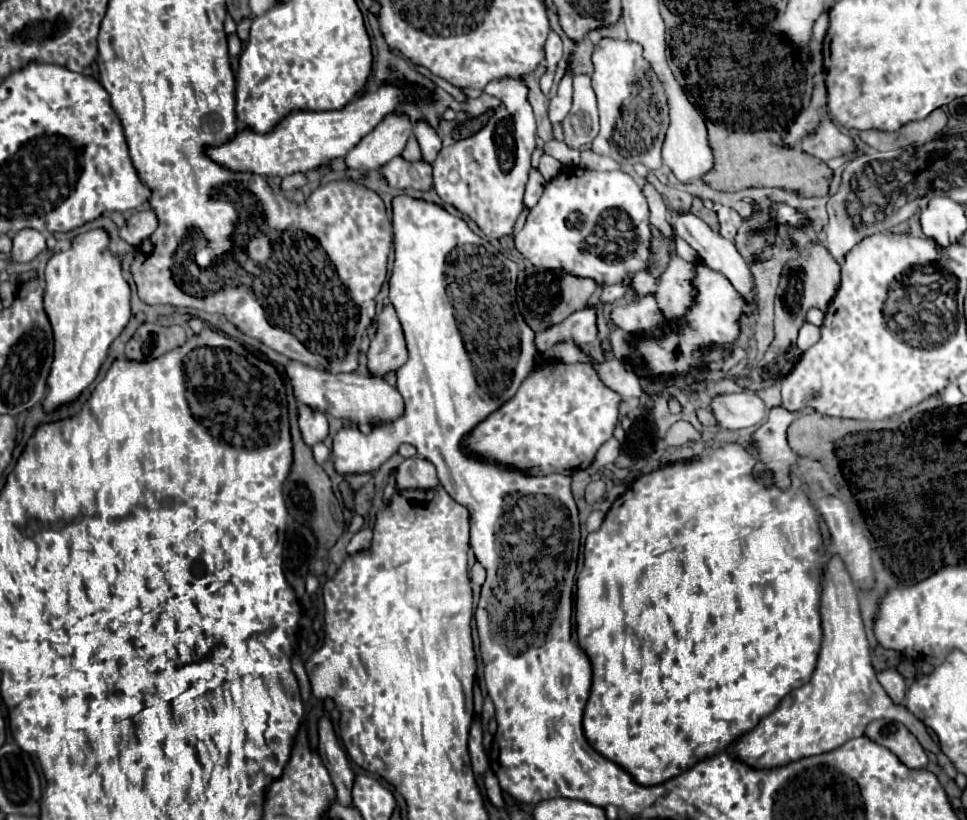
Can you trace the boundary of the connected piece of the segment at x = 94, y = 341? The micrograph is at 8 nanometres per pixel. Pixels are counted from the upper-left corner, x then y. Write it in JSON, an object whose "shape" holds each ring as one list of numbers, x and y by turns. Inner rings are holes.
{"shape":[[92,229,72,239,72,247,66,251,56,251,44,271,44,309,50,317,54,329,54,361,48,377,48,395,44,399,44,409,54,411,62,403,74,401,98,375,98,369,108,353,110,343,122,333,130,319,130,285,122,277,120,259,108,249,110,235,106,229]]}

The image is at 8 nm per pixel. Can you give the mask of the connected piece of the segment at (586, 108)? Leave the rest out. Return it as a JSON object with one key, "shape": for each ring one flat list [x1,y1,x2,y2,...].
{"shape":[[580,73,574,75,572,85,572,109,562,121,564,125,564,143,572,149,580,149,599,133,599,115,596,109,596,95,590,85,590,77]]}

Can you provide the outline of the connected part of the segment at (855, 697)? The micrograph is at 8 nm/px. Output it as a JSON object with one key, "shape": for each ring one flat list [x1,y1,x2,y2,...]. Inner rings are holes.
{"shape":[[840,555,828,557,820,585,822,647,810,681,788,693,772,715,764,717,756,729,746,733,736,743,734,755,756,769,782,767,802,757,828,753,852,737,862,737,866,725,880,717,904,723,924,749,938,753,938,745,926,733,924,723,920,723,920,719,916,719,904,705,892,703,876,679,876,671,870,661,870,643,860,617,858,591]]}

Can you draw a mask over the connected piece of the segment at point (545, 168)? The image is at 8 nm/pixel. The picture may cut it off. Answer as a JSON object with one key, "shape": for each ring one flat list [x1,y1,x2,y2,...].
{"shape":[[542,155,540,165,538,165,538,171,544,175,546,181,552,181,560,173,560,169,562,169,562,163,558,159,554,159,550,155]]}

